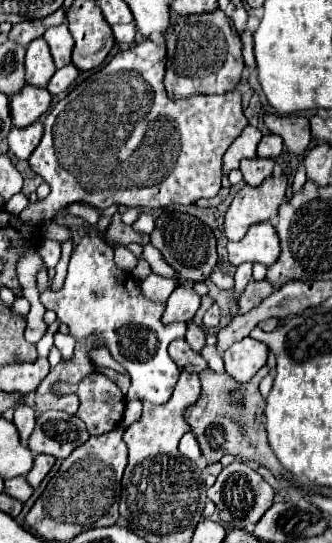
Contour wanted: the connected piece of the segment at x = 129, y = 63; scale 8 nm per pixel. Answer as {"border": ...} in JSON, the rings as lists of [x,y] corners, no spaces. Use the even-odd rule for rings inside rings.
{"border":[[[151,39],[123,49],[101,71],[77,85],[47,113],[43,139],[29,157],[29,165],[45,179],[45,183],[49,183],[51,193],[47,199],[27,205],[27,215],[19,215],[25,225],[41,227],[71,203],[87,203],[99,209],[107,209],[113,203],[153,209],[173,203],[189,205],[201,197],[217,195],[221,189],[221,157],[247,125],[241,111],[241,95],[229,91],[225,95],[195,95],[179,101],[169,99],[163,85],[165,59],[165,45],[157,45]]]}

